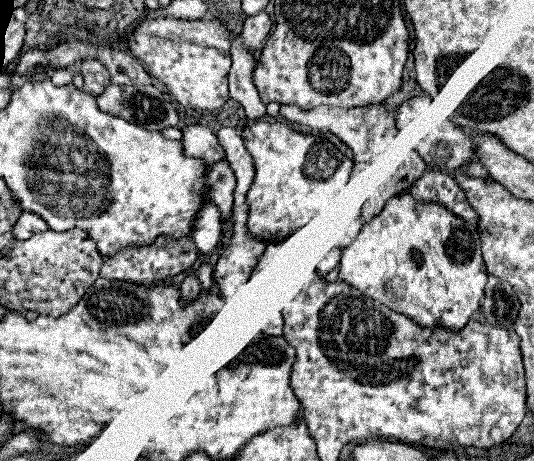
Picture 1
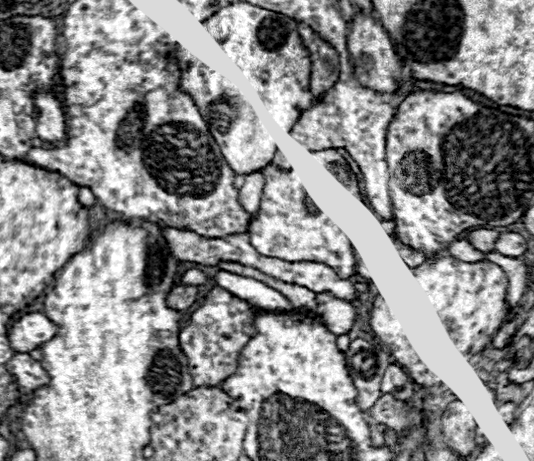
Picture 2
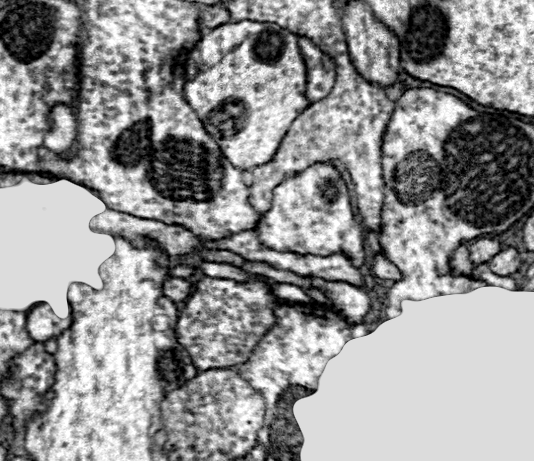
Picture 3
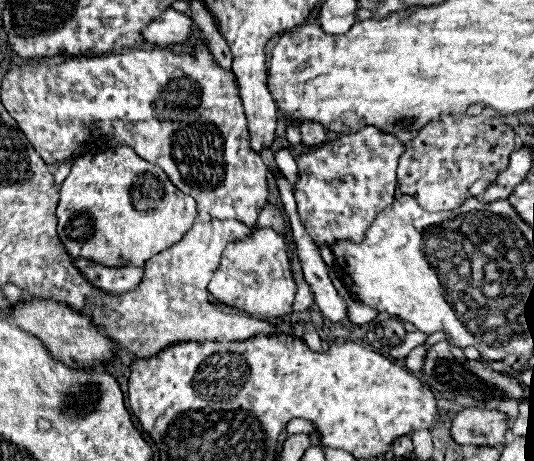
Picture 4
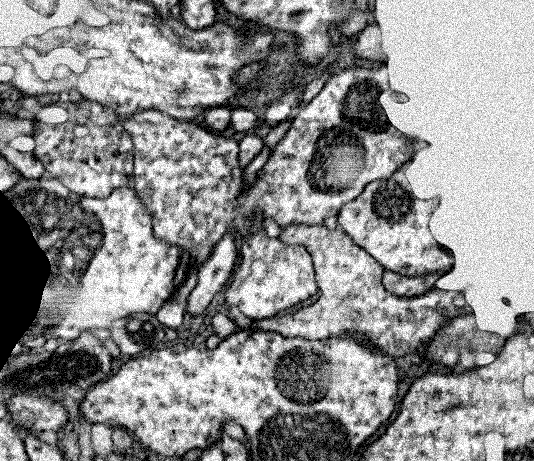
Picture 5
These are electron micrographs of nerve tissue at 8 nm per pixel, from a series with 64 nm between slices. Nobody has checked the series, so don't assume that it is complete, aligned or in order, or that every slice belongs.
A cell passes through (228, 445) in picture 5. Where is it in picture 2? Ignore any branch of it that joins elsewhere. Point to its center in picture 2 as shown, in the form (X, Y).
(482, 241)

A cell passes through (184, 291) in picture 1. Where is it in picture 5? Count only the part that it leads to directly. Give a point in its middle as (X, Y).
(217, 118)

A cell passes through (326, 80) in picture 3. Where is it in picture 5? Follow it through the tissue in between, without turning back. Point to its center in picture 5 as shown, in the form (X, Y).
(399, 285)

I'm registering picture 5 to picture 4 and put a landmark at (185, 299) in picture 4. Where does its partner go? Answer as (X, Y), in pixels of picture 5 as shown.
(343, 303)

